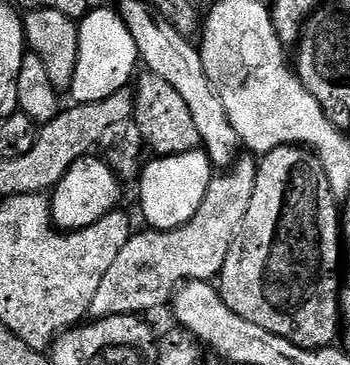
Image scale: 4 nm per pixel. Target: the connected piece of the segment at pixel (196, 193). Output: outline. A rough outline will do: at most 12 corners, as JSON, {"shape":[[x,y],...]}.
{"shape":[[200,148],[141,169],[140,206],[153,231],[186,225],[214,167]]}

